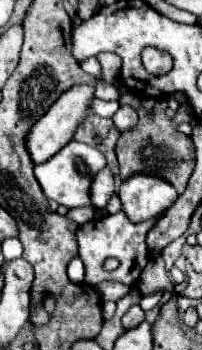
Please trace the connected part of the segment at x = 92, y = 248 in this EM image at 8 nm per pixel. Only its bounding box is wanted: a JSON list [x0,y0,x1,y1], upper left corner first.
[76,209,160,285]

